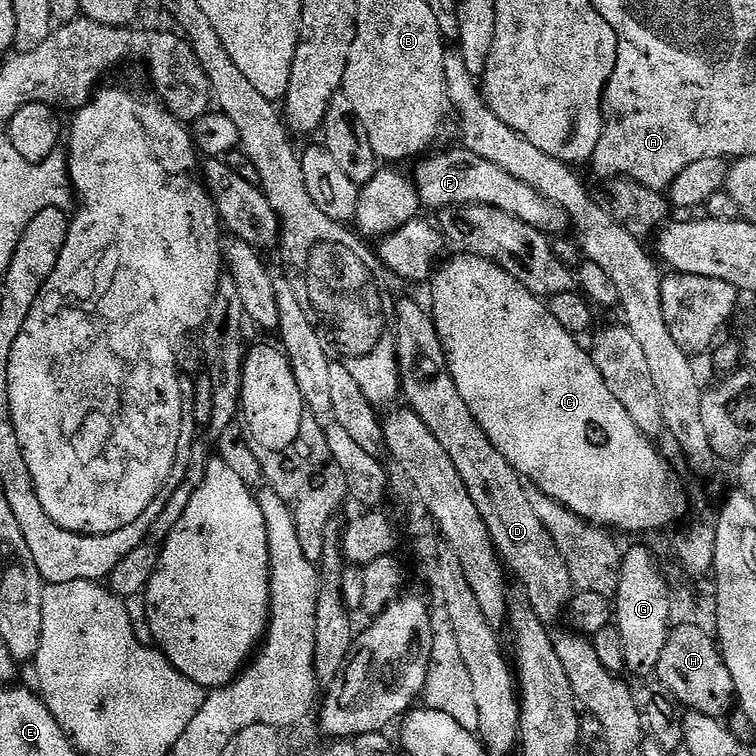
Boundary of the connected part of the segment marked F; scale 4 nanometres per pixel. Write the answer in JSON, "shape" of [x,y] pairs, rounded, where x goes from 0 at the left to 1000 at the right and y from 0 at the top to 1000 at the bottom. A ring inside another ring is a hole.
{"shape":[[[603,193],[599,201],[587,201],[573,212],[561,209],[548,229],[548,239],[556,269],[562,276],[573,275],[610,275],[631,270],[646,272],[659,278],[669,278],[669,283],[684,286],[690,294],[706,299],[721,310],[741,307],[753,300],[751,284],[733,267],[717,262],[709,251],[696,246],[693,241],[685,241],[677,230],[669,230],[661,220],[653,220],[653,214],[643,214],[643,209],[632,209],[622,197]]]}

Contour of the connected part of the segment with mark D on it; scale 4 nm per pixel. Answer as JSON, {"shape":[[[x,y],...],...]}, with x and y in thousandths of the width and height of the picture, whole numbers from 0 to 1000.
{"shape":[[[529,397],[524,403],[524,467],[526,468],[526,484],[529,485],[529,516],[532,529],[538,538],[545,541],[558,558],[563,558],[563,569],[579,579],[581,587],[590,594],[590,601],[601,611],[606,627],[611,627],[611,638],[616,638],[616,648],[622,648],[622,659],[627,659],[627,669],[632,669],[632,680],[638,680],[638,690],[643,690],[643,701],[648,701],[648,712],[656,724],[656,731],[661,735],[663,742],[673,758],[688,766],[688,772],[693,776],[697,798],[712,812],[717,824],[730,828],[733,823],[747,813],[749,806],[757,798],[759,790],[759,774],[754,765],[754,754],[717,685],[706,680],[706,669],[701,669],[698,657],[698,646],[694,636],[659,601],[653,585],[643,579],[638,563],[622,548],[622,537],[611,532],[606,521],[606,511],[601,511],[601,500],[593,488],[593,475],[587,467],[585,452],[579,447],[577,429],[571,425],[570,411],[561,407],[550,397]]]}

